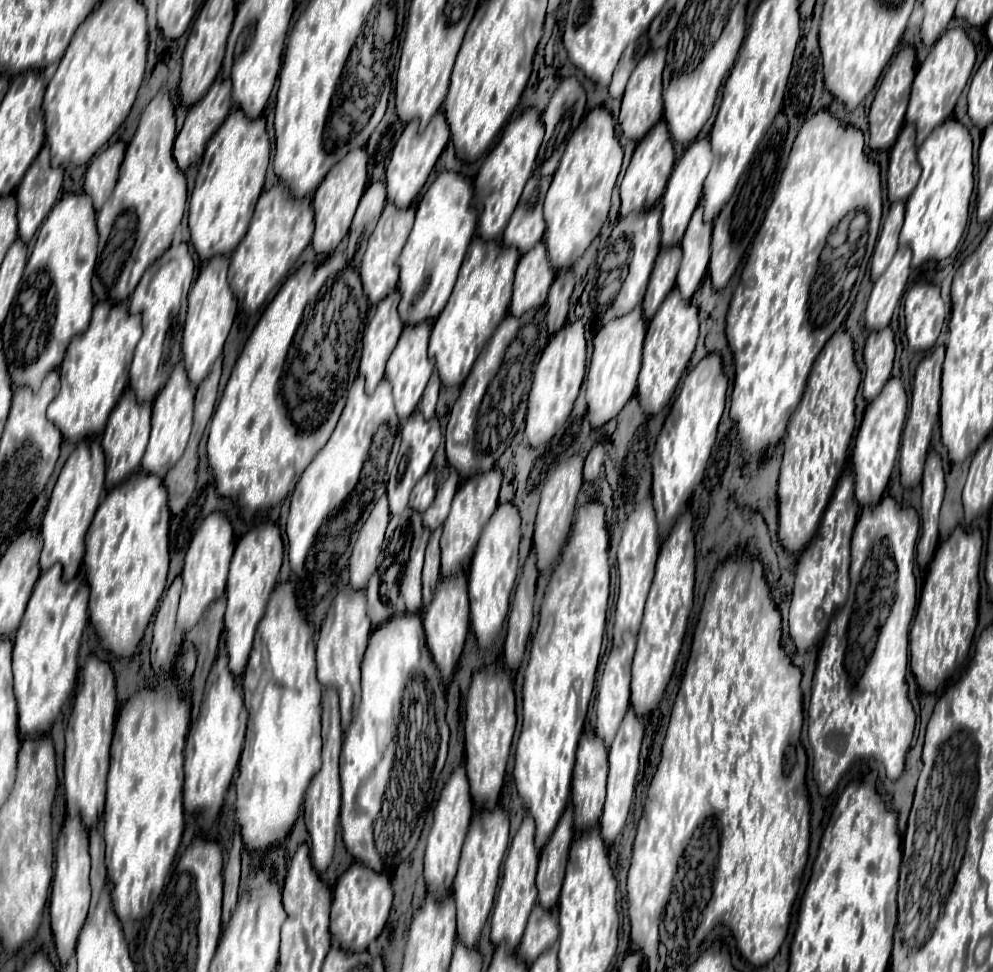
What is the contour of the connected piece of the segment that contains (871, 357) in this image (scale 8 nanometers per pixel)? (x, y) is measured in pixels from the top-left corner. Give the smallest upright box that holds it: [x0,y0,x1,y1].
[863,327,895,403]

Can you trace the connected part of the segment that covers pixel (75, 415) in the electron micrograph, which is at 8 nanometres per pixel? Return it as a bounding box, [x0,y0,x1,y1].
[47,301,141,443]

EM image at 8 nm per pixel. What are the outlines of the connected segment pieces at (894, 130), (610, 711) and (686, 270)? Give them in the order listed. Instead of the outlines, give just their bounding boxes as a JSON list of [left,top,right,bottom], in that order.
[[869,47,915,149],[597,635,635,749],[677,205,713,301]]

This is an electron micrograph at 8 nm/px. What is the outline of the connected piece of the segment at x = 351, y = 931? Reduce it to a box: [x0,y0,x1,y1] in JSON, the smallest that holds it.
[329,863,393,951]

